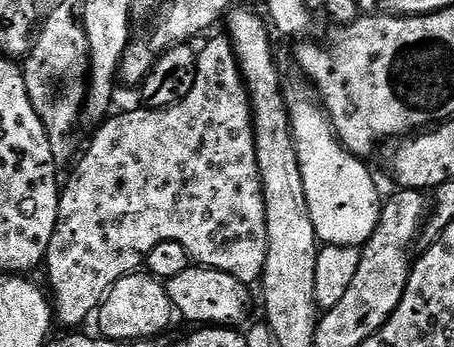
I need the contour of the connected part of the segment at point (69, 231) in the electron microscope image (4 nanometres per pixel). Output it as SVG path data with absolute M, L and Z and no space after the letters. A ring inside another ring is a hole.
M229 36L214 37L203 49L197 50L198 74L192 91L180 103L176 103L167 109L148 109L137 107L131 113L118 113L107 116L106 120L97 126L94 138L90 146L85 146L84 152L77 158L73 166L74 174L70 182L63 184L58 198L58 218L56 227L52 231L52 239L48 243L44 270L50 276L50 289L52 294L52 313L62 325L74 325L70 327L82 327L89 317L95 316L96 310L106 299L112 286L121 277L130 273L139 272L145 266L146 256L156 247L156 243L175 241L189 251L191 258L199 266L207 269L219 269L236 279L240 279L245 285L253 286L261 282L264 263L268 259L268 223L266 222L266 207L262 194L262 180L260 179L260 167L258 166L256 139L254 138L254 112L250 109L250 92L246 90L246 81L242 77L242 68L238 65L238 54L234 51L234 44Z

